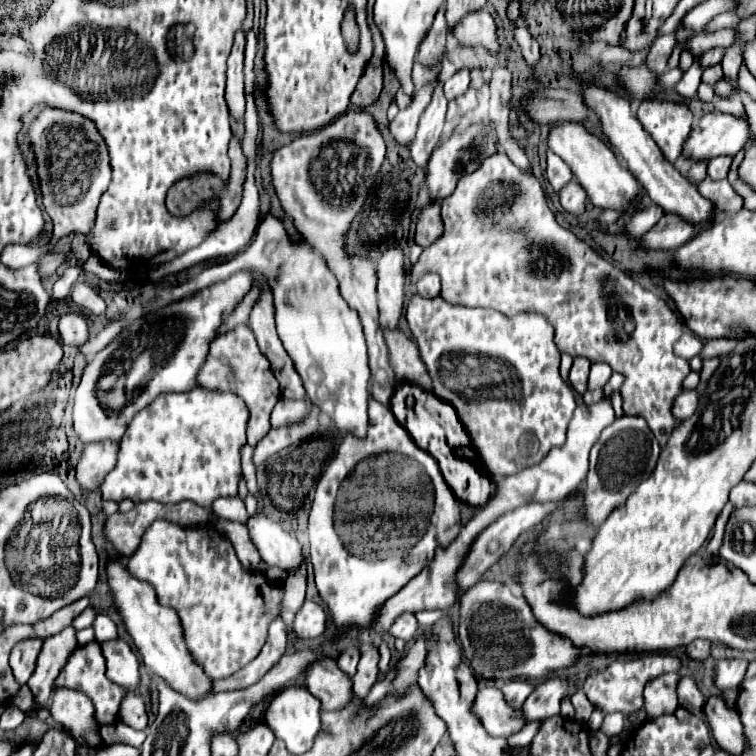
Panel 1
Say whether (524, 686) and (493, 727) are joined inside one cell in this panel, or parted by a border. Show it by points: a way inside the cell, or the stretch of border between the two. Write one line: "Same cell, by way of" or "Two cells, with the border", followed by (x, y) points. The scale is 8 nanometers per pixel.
Two cells, with the border (499, 686), (502, 690), (502, 693), (504, 694), (504, 699), (508, 702), (508, 705), (510, 707), (513, 707), (514, 709), (520, 710)

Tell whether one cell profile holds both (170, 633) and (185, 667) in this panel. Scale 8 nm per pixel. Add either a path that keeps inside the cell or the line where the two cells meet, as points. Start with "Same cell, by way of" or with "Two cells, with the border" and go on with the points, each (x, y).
Same cell, by way of (170, 652)

